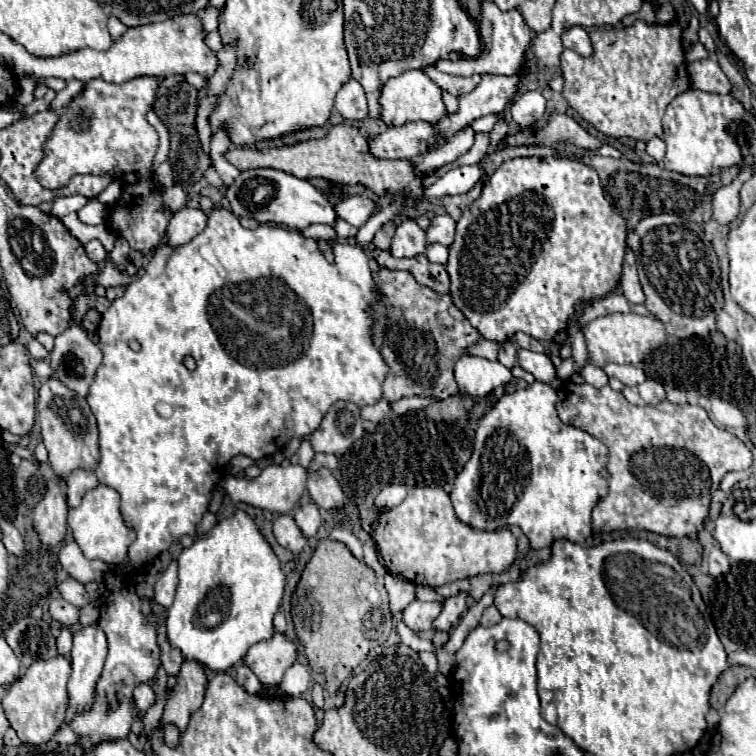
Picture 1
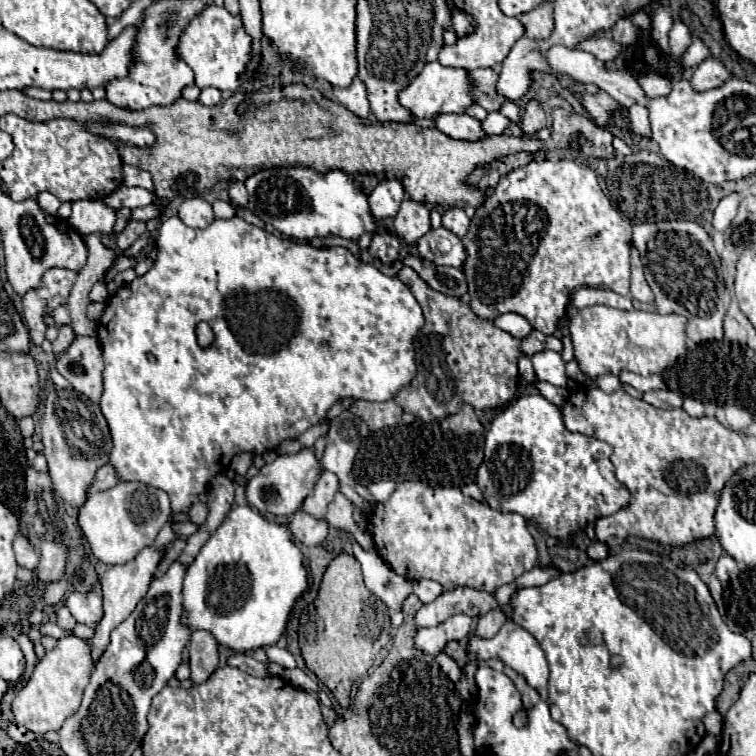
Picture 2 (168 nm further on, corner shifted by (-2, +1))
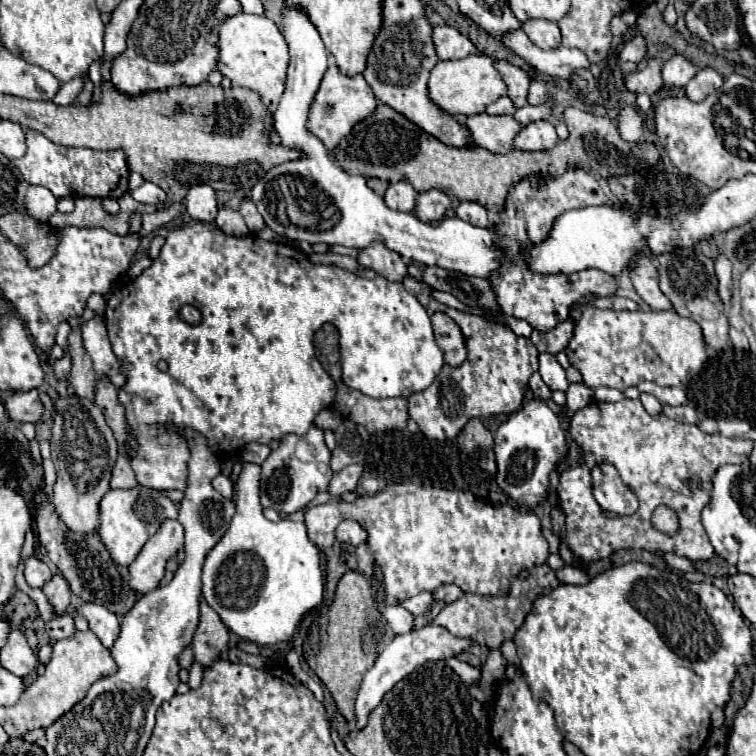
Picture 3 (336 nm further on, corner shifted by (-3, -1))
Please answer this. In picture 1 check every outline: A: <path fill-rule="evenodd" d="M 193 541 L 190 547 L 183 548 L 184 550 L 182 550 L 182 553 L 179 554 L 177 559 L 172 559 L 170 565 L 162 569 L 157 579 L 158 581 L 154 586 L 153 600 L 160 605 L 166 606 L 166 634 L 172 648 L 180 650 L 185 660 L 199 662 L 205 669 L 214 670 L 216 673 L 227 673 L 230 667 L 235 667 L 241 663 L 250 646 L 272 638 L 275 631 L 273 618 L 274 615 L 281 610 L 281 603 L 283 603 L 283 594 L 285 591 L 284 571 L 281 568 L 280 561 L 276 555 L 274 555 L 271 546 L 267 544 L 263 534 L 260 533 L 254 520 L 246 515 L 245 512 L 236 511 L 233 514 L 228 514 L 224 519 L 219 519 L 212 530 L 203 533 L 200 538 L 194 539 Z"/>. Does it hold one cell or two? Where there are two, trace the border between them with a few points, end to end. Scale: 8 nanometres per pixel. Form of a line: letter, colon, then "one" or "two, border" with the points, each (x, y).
A: two, border (177, 559), (177, 584), (172, 600), (166, 606)

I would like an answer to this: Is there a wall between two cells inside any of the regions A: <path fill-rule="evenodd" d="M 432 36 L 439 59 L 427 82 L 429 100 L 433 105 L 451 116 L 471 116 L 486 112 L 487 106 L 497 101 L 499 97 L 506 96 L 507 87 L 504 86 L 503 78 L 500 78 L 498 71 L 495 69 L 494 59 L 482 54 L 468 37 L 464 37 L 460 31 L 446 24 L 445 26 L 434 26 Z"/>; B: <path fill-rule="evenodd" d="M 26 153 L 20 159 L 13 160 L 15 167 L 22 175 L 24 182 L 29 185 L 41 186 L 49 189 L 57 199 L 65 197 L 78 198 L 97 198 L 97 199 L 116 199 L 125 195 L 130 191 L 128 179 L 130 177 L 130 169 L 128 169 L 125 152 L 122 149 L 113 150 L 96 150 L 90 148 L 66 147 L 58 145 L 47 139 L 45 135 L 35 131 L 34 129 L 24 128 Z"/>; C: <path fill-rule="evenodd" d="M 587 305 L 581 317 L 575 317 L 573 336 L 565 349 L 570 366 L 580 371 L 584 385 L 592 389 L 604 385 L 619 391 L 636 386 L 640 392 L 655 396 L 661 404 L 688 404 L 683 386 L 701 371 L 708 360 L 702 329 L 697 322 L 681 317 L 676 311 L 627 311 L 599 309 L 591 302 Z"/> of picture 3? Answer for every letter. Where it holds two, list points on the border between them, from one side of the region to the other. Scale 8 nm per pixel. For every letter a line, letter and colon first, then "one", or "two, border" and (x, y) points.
A: two, border (482, 54), (469, 54), (464, 58), (439, 60)
B: one
C: two, border (635, 385), (641, 379), (646, 379), (661, 385), (682, 387)

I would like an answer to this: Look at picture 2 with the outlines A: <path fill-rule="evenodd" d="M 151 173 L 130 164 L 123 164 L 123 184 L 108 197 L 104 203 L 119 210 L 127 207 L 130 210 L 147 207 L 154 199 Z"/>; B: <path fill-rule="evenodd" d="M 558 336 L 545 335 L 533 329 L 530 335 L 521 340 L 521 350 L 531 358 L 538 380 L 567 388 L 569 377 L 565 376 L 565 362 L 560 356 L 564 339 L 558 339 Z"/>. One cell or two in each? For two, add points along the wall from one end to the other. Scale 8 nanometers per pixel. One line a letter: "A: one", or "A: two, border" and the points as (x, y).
A: two, border (122, 184), (141, 186), (151, 190)
B: two, border (559, 353), (551, 349), (545, 349), (535, 352), (530, 357)

